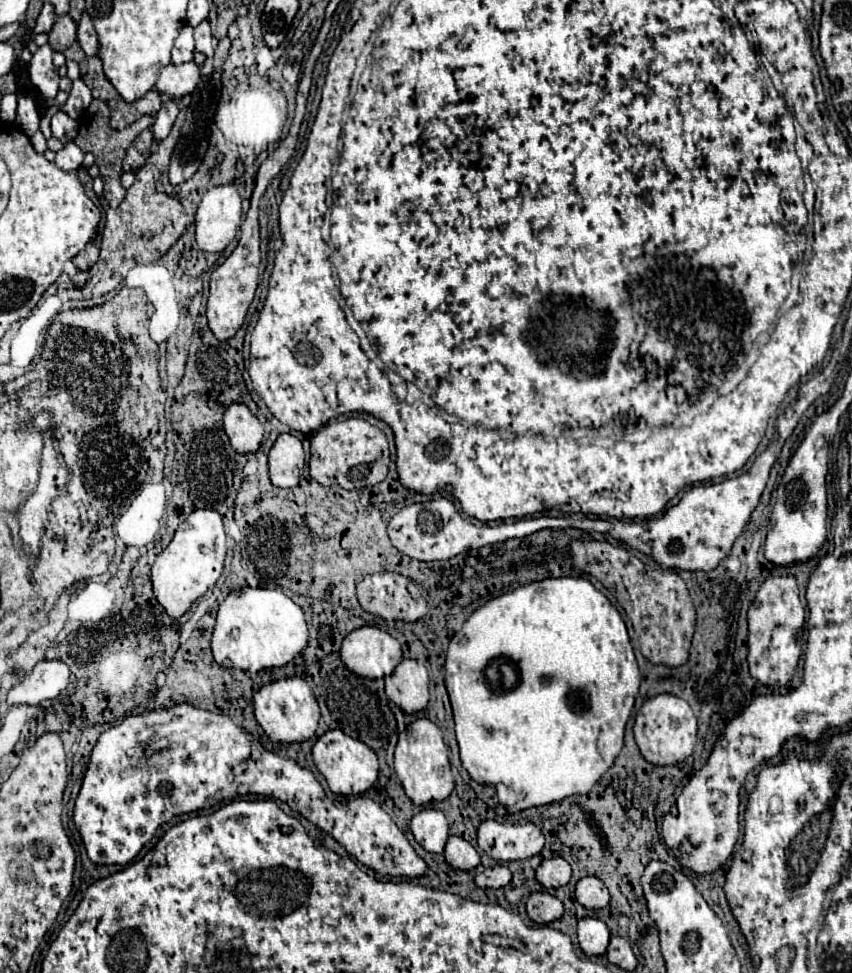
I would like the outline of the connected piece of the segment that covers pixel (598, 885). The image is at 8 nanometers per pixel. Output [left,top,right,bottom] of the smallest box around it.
[576,877,610,909]

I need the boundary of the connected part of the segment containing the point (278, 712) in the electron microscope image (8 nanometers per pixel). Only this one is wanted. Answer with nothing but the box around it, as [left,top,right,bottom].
[254,677,320,743]

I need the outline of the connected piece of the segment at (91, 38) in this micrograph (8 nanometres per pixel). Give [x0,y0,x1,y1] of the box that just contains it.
[78,13,98,57]

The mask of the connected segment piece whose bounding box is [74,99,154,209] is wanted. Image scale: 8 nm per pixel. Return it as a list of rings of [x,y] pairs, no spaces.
[[[94,99],[92,105],[82,113],[80,117],[80,131],[78,131],[78,137],[74,139],[74,143],[82,149],[82,151],[92,151],[94,157],[96,157],[96,165],[100,167],[100,177],[104,181],[104,199],[108,201],[108,205],[114,209],[122,203],[124,195],[126,195],[126,189],[122,187],[120,183],[120,175],[122,175],[122,159],[126,155],[126,149],[132,145],[132,141],[148,127],[152,127],[154,123],[154,117],[152,115],[146,115],[142,119],[138,119],[134,125],[126,127],[126,129],[112,129],[110,123],[110,111],[108,111],[108,105],[100,99]]]

